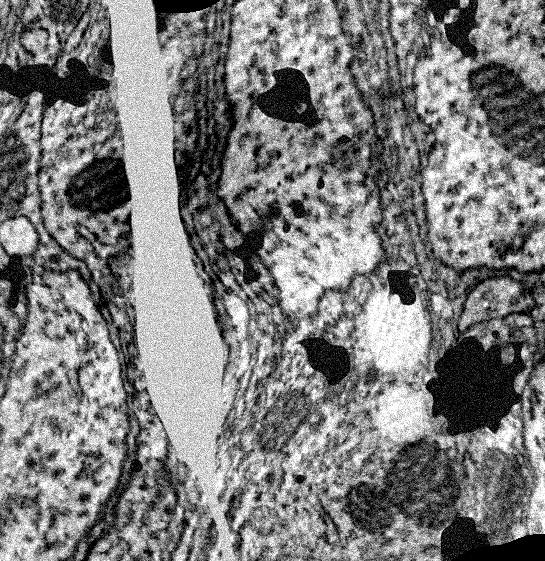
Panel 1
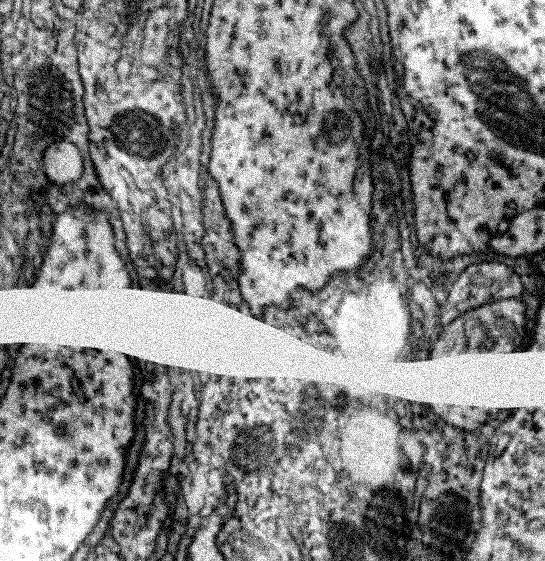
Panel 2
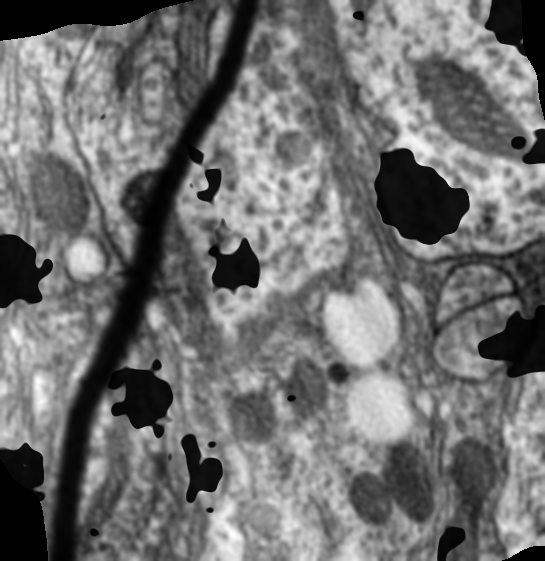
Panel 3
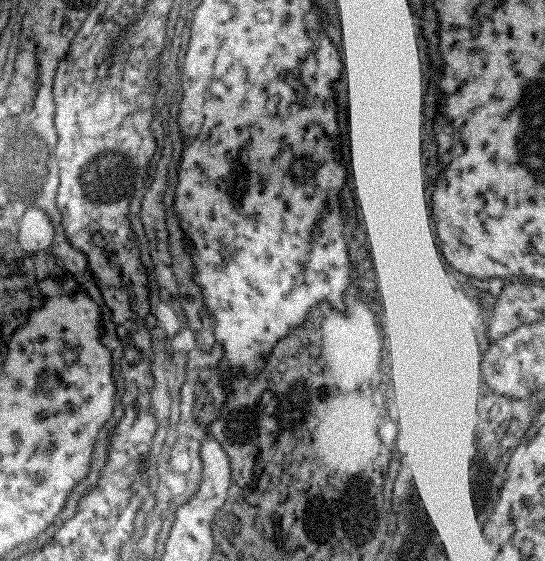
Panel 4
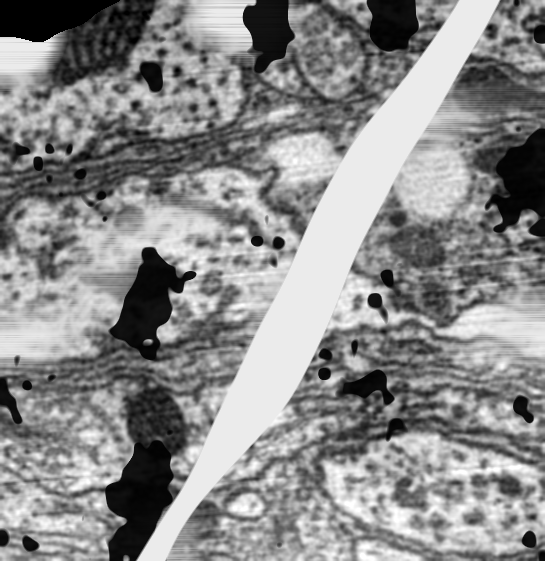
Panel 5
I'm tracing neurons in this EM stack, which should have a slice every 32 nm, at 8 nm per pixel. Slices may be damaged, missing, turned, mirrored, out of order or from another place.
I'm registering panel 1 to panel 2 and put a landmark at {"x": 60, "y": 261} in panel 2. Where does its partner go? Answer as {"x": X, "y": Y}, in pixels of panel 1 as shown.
{"x": 45, "y": 319}

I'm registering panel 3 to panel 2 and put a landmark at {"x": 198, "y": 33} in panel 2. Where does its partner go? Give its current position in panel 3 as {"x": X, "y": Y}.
{"x": 199, "y": 79}

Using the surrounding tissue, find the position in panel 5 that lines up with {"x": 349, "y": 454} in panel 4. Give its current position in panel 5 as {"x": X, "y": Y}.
{"x": 450, "y": 175}

